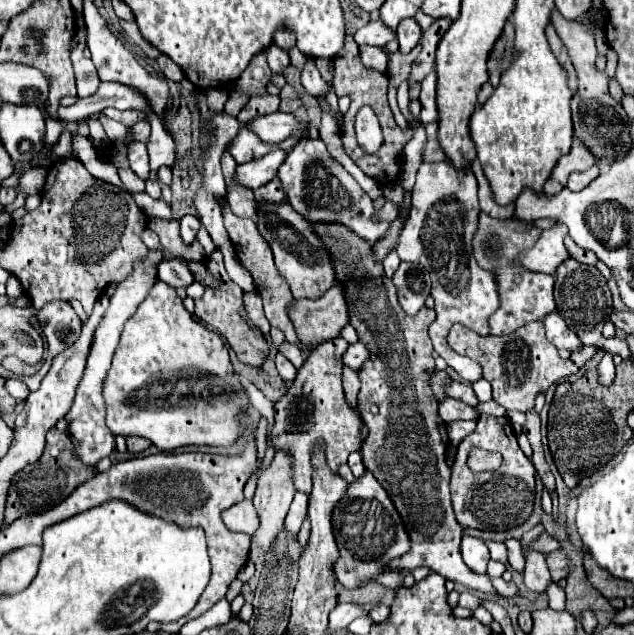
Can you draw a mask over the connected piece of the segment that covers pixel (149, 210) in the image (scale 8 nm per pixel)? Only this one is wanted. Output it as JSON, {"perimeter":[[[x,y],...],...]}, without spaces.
{"perimeter":[[[141,192],[141,194],[131,194],[133,198],[135,198],[135,202],[137,202],[137,206],[149,216],[149,218],[165,218],[165,220],[169,220],[171,218],[171,208],[169,208],[169,204],[165,204],[163,200],[153,200],[153,198],[149,198],[145,192]]]}

